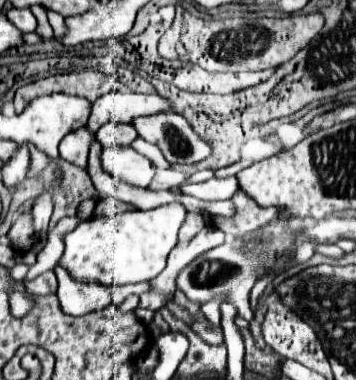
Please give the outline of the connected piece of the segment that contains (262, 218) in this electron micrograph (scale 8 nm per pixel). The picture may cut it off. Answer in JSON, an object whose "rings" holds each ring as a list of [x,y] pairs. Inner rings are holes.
{"rings":[[[243,191],[235,193],[233,203],[237,205],[237,215],[231,219],[221,219],[215,217],[215,227],[225,231],[227,237],[241,237],[249,231],[261,229],[263,225],[267,225],[269,221],[273,221],[279,215],[277,207],[259,207],[255,201],[251,201]]]}

